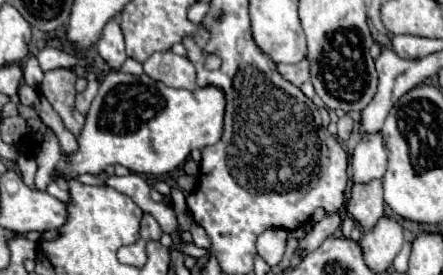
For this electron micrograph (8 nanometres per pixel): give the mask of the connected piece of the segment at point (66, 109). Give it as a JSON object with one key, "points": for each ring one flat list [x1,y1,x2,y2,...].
{"points":[[54,69,44,73,44,81,40,85,40,93,52,103,56,113,62,117,64,125,78,137,82,125,84,125,84,115,80,115,74,109,74,97,76,97,76,75,70,69]]}

